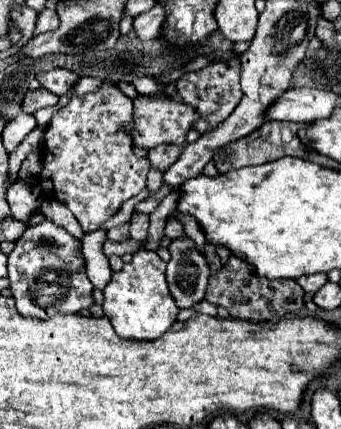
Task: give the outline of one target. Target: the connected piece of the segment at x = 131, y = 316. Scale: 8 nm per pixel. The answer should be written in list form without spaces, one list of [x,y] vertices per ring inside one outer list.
[[[138,250],[132,256],[132,262],[124,264],[120,272],[114,272],[104,292],[104,314],[108,316],[114,332],[126,340],[156,340],[160,334],[168,330],[176,322],[178,306],[170,296],[166,278],[164,278],[164,262],[156,252]]]

